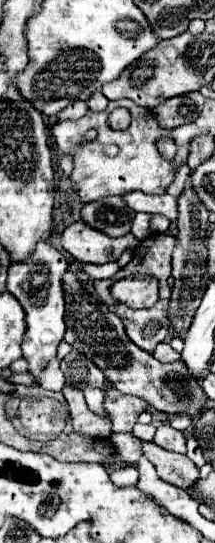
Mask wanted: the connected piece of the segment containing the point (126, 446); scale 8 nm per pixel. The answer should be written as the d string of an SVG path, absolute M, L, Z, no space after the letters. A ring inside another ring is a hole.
M112 434L110 436L110 442L114 444L120 460L128 466L136 466L140 456L142 456L142 450L140 450L140 440L132 434Z

